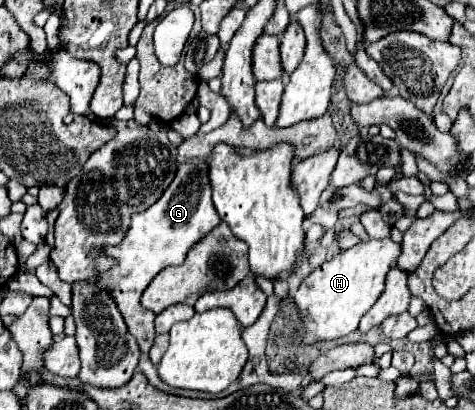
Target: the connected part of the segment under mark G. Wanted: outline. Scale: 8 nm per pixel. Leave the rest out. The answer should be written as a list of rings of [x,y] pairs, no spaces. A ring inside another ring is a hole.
[[[205,160],[185,162],[179,166],[171,186],[163,192],[163,196],[145,212],[131,216],[131,226],[125,238],[117,246],[95,246],[91,250],[91,256],[95,258],[101,252],[109,252],[109,256],[115,258],[117,264],[107,272],[99,272],[95,280],[97,286],[107,290],[115,300],[129,332],[135,336],[143,354],[149,352],[155,338],[155,330],[153,330],[155,314],[151,310],[145,310],[139,302],[143,290],[163,268],[183,264],[189,248],[197,240],[201,240],[203,234],[211,232],[217,224],[219,224],[219,216],[211,200],[207,162]]]

